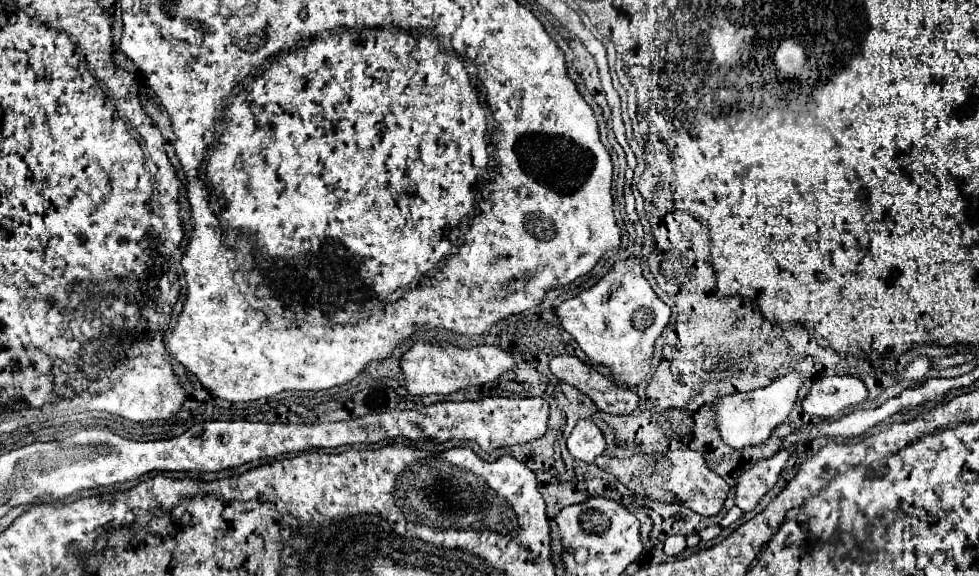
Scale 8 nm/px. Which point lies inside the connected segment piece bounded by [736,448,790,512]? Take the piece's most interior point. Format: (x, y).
(754, 483)

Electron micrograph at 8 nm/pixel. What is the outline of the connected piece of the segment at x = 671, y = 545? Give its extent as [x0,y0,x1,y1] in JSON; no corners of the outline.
[664,535,687,557]

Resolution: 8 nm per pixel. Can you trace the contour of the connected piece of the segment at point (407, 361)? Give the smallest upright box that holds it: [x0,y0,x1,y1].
[400,340,514,396]

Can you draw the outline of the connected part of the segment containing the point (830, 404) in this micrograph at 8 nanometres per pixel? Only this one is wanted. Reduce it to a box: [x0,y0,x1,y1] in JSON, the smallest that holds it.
[802,376,868,418]

